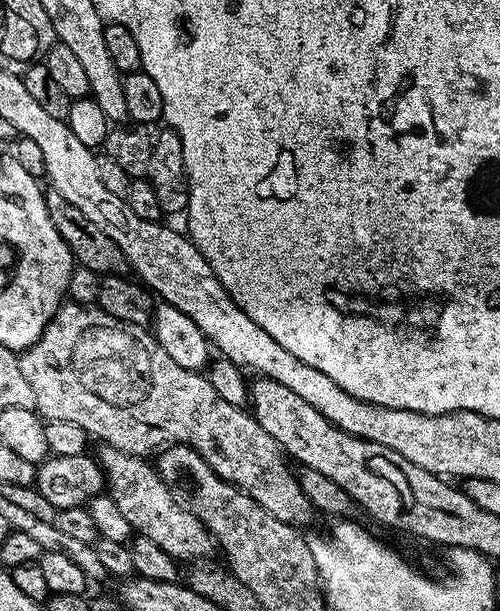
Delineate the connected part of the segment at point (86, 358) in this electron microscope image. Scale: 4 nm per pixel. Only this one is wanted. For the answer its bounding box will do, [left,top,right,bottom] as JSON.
[19,301,315,524]

